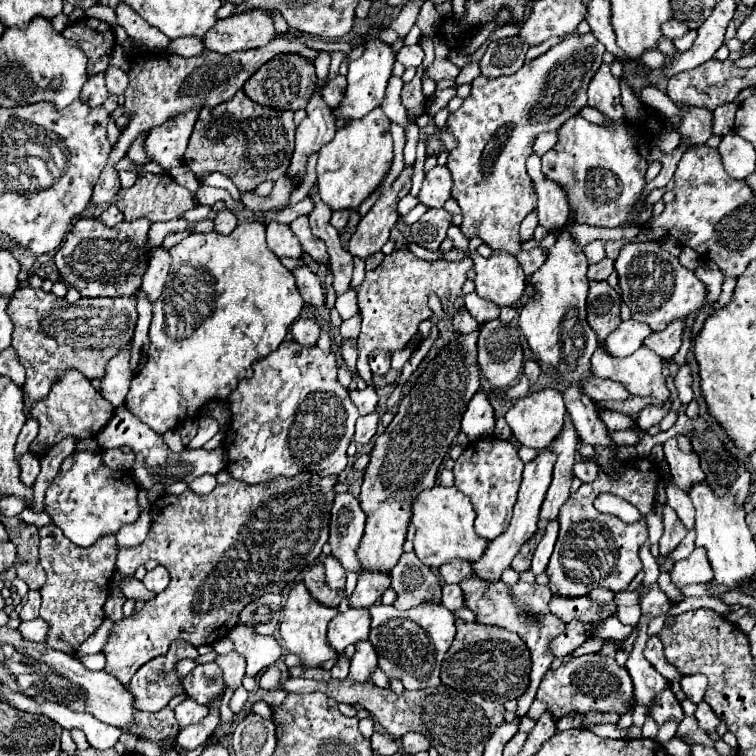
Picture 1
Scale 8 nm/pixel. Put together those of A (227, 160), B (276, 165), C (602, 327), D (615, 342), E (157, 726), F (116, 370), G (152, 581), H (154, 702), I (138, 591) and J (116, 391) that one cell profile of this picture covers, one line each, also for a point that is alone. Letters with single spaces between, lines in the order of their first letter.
A B
C
D
E
F J
G
H
I

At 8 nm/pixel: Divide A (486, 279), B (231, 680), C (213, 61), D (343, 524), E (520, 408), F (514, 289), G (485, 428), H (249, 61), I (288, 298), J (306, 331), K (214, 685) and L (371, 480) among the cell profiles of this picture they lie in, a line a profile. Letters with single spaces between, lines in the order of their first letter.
A F
B
C H
D
E
G
I
J
K
L

